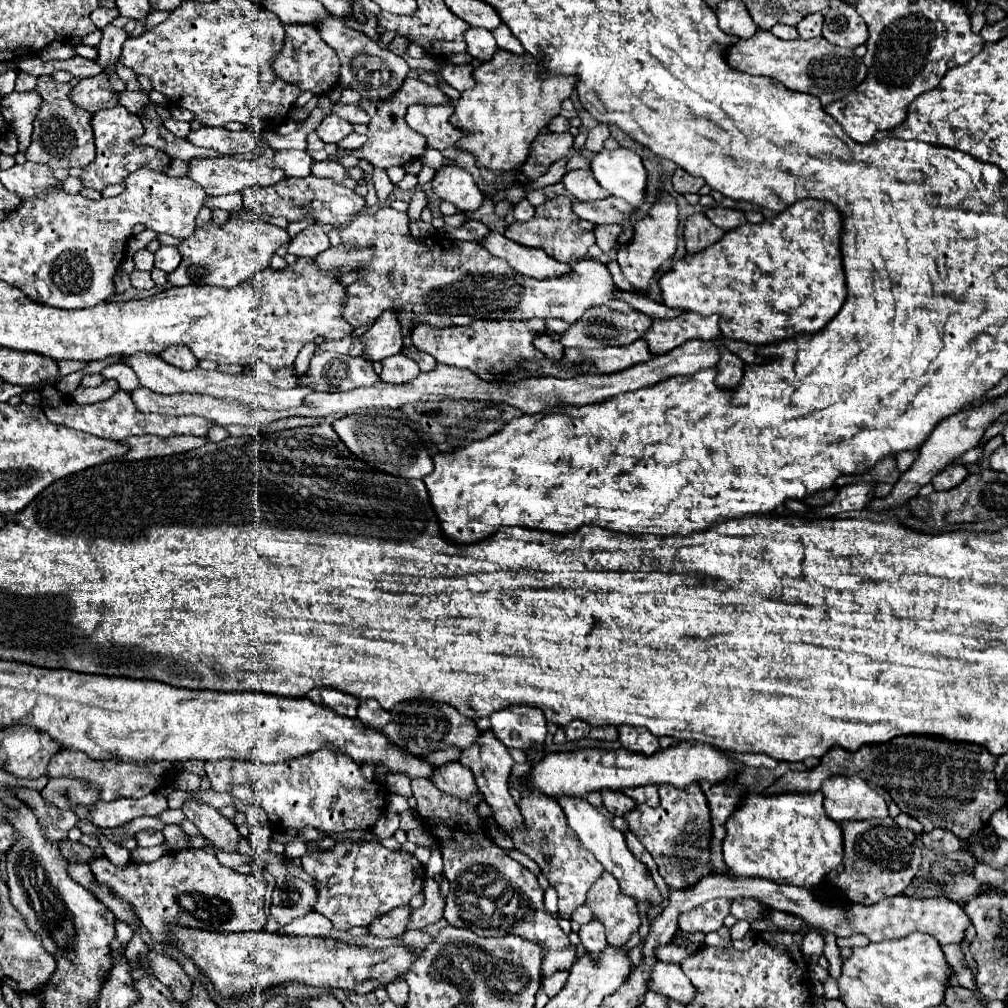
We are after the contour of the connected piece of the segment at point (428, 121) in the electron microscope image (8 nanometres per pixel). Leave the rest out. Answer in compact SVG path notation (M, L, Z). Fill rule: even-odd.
M412 104L406 112L406 122L410 128L426 136L428 148L440 150L448 158L466 158L462 150L458 150L458 140L466 136L462 128L456 128L450 124L452 116L450 104L436 104L436 106L424 106L424 104Z

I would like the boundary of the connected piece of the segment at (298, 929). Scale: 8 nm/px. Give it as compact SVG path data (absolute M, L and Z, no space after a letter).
M312 912L306 914L302 918L294 918L290 924L284 926L284 934L290 936L318 936L318 938L326 938L332 930L330 920L326 920L322 914Z

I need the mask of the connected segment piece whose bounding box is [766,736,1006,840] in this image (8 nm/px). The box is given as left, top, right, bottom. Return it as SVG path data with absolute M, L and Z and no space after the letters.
M900 736L900 738L892 738L890 742L884 742L884 744L862 746L856 752L848 752L840 746L832 746L828 750L828 754L824 754L820 758L820 764L816 768L804 770L804 772L786 772L780 780L776 780L766 790L766 794L816 792L816 790L820 790L822 782L828 780L830 776L858 774L860 778L864 778L872 786L884 788L904 814L910 814L912 818L916 818L924 826L924 832L930 832L934 828L944 828L944 830L950 830L952 834L956 834L958 838L964 840L972 832L984 828L988 824L990 816L996 810L1006 806L1006 798L998 792L998 786L996 786L996 776L994 776L996 758L994 758L994 762L992 762L992 758L994 756L984 746L962 744L962 742L956 744L956 742L946 742L946 740L928 738L928 736Z

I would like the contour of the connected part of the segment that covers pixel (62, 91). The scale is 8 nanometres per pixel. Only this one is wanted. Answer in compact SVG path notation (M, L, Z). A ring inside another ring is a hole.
M38 76L38 84L34 90L40 94L42 104L40 104L40 110L34 118L32 144L26 150L26 160L46 164L52 170L88 166L96 158L94 132L90 126L92 114L84 108L78 108L70 100L70 92L72 92L70 84L56 82L52 76Z

